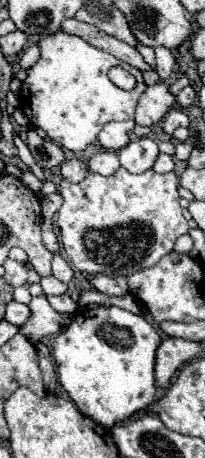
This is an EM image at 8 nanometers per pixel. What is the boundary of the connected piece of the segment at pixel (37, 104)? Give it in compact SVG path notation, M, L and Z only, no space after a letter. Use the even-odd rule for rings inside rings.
M56 31L54 35L44 37L38 45L42 55L36 61L36 65L30 67L28 77L22 83L18 95L20 107L30 119L30 123L42 129L62 149L80 153L98 139L100 129L108 121L124 121L134 117L136 101L146 89L142 81L142 73L136 67L112 57L106 51L90 47L84 39L76 35L68 35L64 31ZM112 67L122 67L130 75L134 75L136 87L132 91L124 91L116 87L108 79L108 71Z

